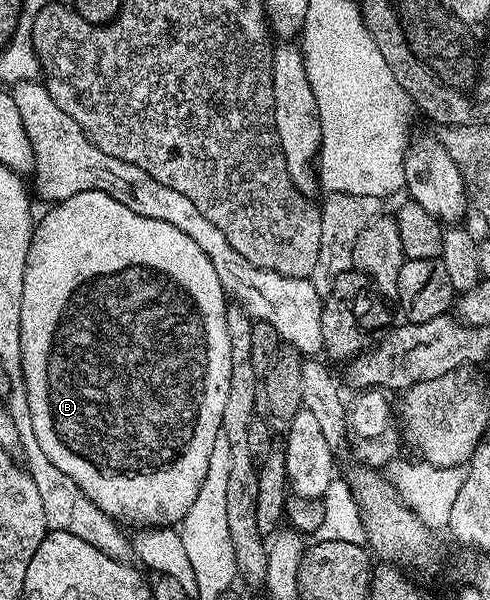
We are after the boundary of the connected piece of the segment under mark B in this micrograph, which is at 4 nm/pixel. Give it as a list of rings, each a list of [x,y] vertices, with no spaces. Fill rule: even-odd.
[[[94,190],[79,192],[67,200],[56,203],[50,210],[53,211],[45,219],[40,219],[36,223],[36,230],[33,231],[33,239],[30,244],[30,252],[27,255],[26,271],[23,279],[22,312],[19,315],[22,329],[23,380],[27,388],[27,401],[31,404],[31,424],[35,427],[35,437],[39,439],[39,448],[43,448],[43,453],[51,460],[51,464],[55,464],[55,468],[59,468],[59,472],[71,476],[71,480],[75,480],[75,484],[79,484],[79,488],[83,488],[87,500],[91,500],[91,504],[99,507],[109,518],[121,524],[124,524],[124,522],[138,522],[136,525],[141,528],[176,527],[183,522],[188,509],[195,502],[195,496],[198,495],[204,476],[207,475],[212,445],[215,444],[217,436],[223,430],[223,410],[227,403],[232,372],[231,340],[227,336],[227,316],[225,315],[226,292],[219,284],[219,276],[215,276],[215,268],[211,268],[211,260],[207,260],[203,248],[199,248],[199,244],[195,244],[195,240],[191,240],[191,236],[179,232],[179,228],[175,228],[175,224],[167,224],[163,220],[151,220],[147,216],[139,216],[139,212],[131,212],[131,208],[127,208],[127,204],[119,204],[119,200],[107,196],[107,192],[95,192]]]

